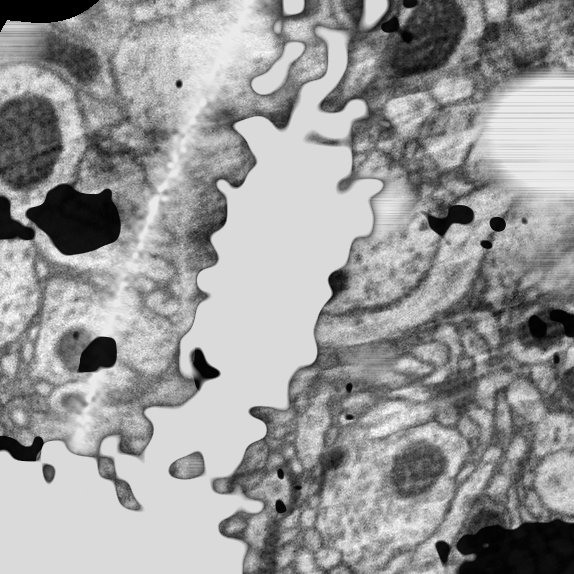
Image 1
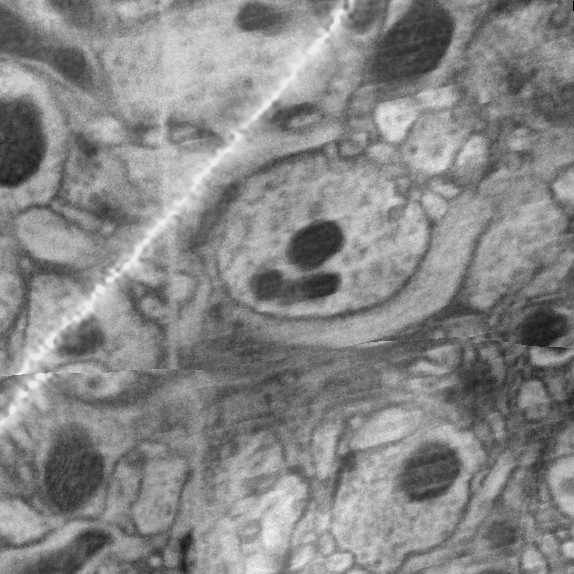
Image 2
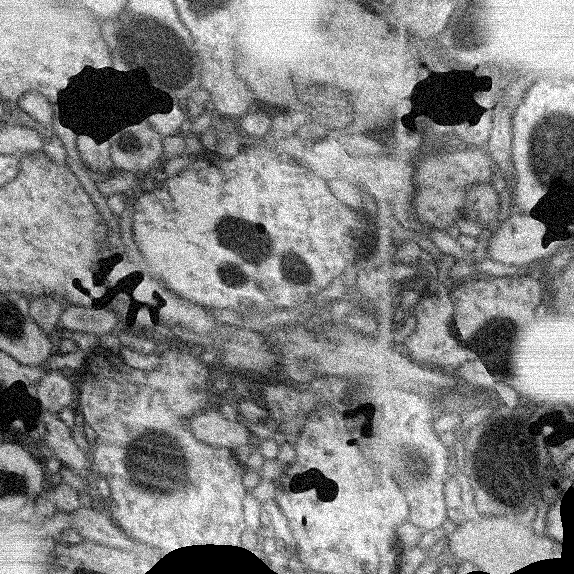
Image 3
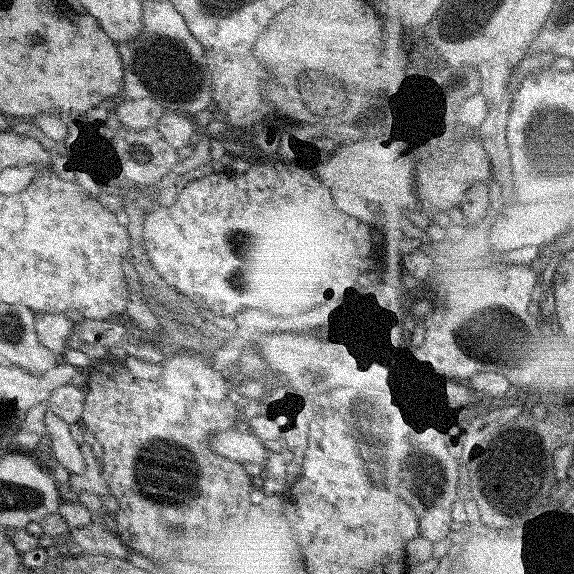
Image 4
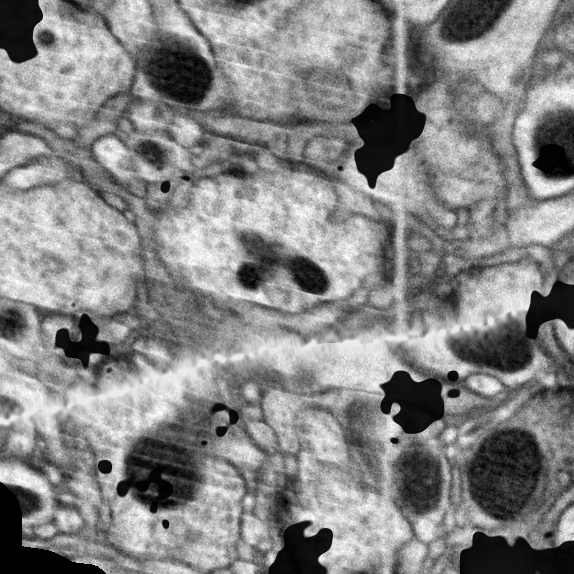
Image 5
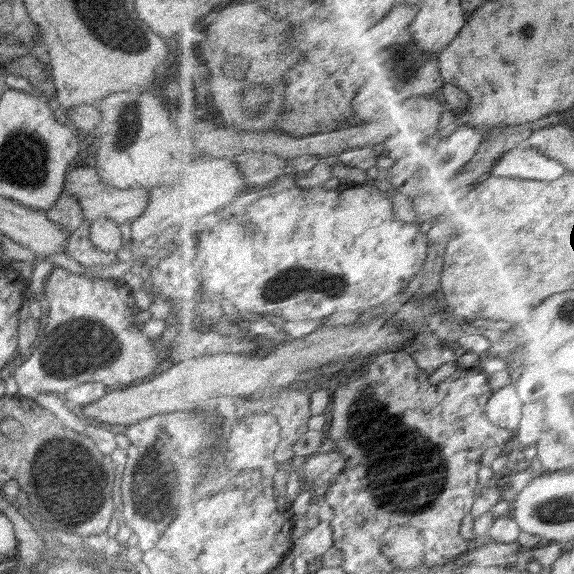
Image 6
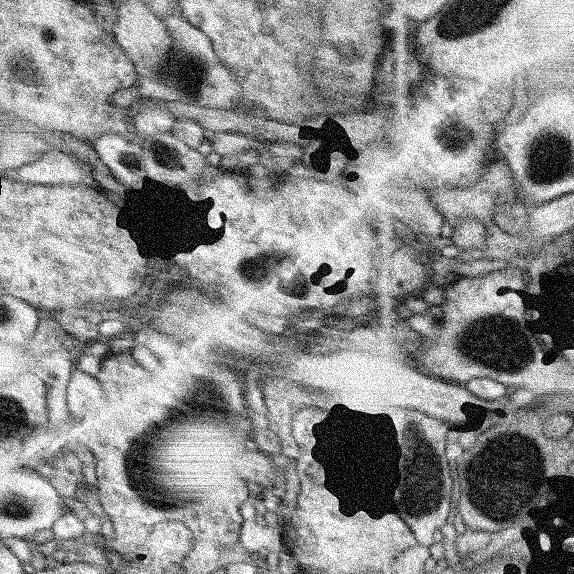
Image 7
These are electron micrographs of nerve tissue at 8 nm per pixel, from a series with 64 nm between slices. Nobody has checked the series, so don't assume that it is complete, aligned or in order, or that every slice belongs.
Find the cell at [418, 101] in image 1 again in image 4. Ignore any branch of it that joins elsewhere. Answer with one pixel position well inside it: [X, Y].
[175, 131]

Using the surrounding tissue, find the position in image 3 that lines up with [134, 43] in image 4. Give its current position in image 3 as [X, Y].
[126, 32]

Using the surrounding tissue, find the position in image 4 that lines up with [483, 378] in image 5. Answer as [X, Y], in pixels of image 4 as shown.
[490, 376]

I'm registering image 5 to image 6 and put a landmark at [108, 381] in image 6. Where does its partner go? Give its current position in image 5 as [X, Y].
[464, 373]

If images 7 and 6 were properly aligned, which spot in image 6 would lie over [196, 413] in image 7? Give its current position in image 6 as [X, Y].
[376, 418]

